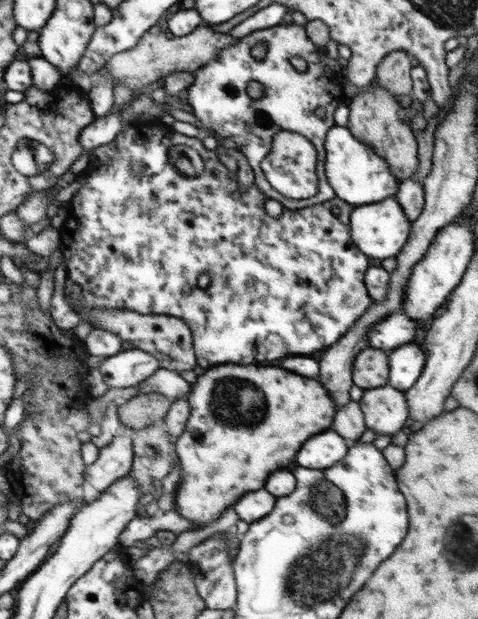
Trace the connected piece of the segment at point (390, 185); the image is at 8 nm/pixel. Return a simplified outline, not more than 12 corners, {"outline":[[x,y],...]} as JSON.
{"outline":[[348,126],[325,144],[335,197],[362,206],[394,197],[401,181]]}

